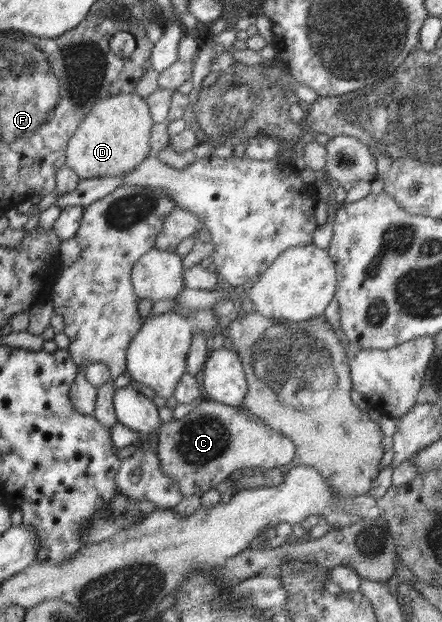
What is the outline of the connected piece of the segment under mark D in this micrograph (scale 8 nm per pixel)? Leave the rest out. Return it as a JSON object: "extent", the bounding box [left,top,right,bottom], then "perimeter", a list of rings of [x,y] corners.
{"extent":[66,93,152,179],"perimeter":[[[119,93],[100,99],[70,137],[66,149],[66,166],[80,179],[119,177],[133,171],[151,150],[152,115],[144,97]]]}

